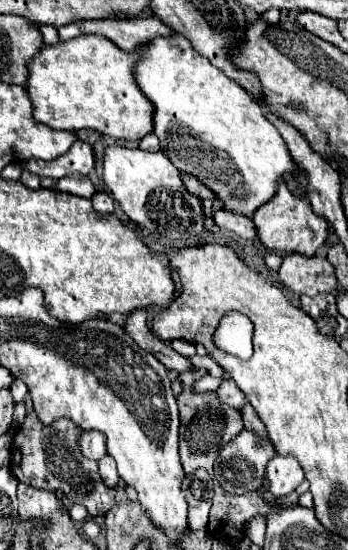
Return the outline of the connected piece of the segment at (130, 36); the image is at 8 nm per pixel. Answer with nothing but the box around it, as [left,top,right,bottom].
[59,16,171,52]

